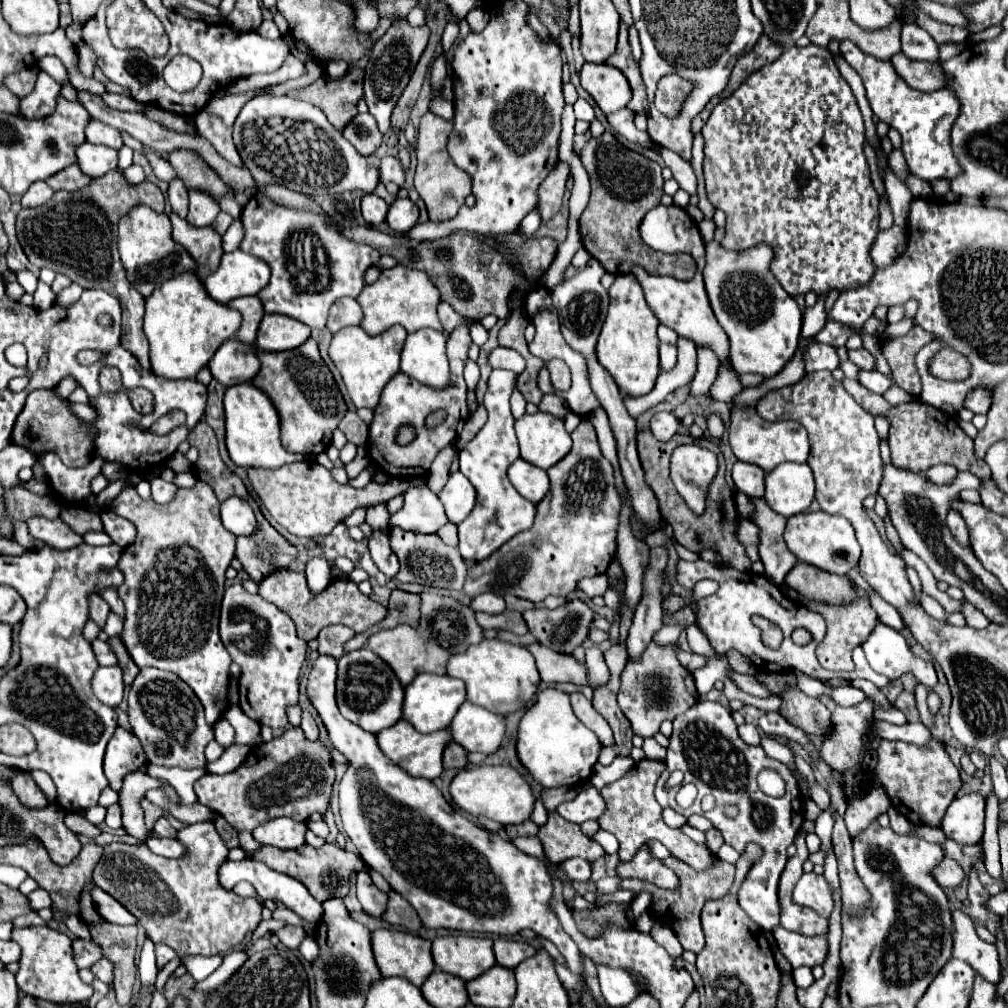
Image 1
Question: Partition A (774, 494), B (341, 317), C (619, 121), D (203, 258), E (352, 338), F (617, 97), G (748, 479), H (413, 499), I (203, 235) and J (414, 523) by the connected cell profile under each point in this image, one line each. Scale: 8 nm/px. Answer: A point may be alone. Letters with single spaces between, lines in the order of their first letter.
A
B
C
D I
E
F
G
H J

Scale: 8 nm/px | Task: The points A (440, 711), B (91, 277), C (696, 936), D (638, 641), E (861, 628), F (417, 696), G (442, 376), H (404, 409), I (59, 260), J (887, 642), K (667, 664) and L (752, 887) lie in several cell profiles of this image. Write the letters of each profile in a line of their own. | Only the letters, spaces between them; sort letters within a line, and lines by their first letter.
A F
B I
C
D
E
G
H
J
K
L

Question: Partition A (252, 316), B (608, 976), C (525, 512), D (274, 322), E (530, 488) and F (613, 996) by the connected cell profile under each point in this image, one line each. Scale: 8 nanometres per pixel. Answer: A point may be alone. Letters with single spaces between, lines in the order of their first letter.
A
B F
C
D
E

